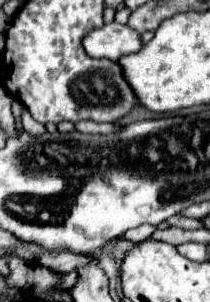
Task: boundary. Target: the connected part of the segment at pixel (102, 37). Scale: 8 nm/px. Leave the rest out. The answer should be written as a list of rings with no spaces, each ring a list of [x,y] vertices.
[[[109,23],[87,33],[81,45],[89,57],[105,57],[117,61],[121,55],[135,53],[141,47],[141,39],[139,33],[135,33],[127,25]]]

